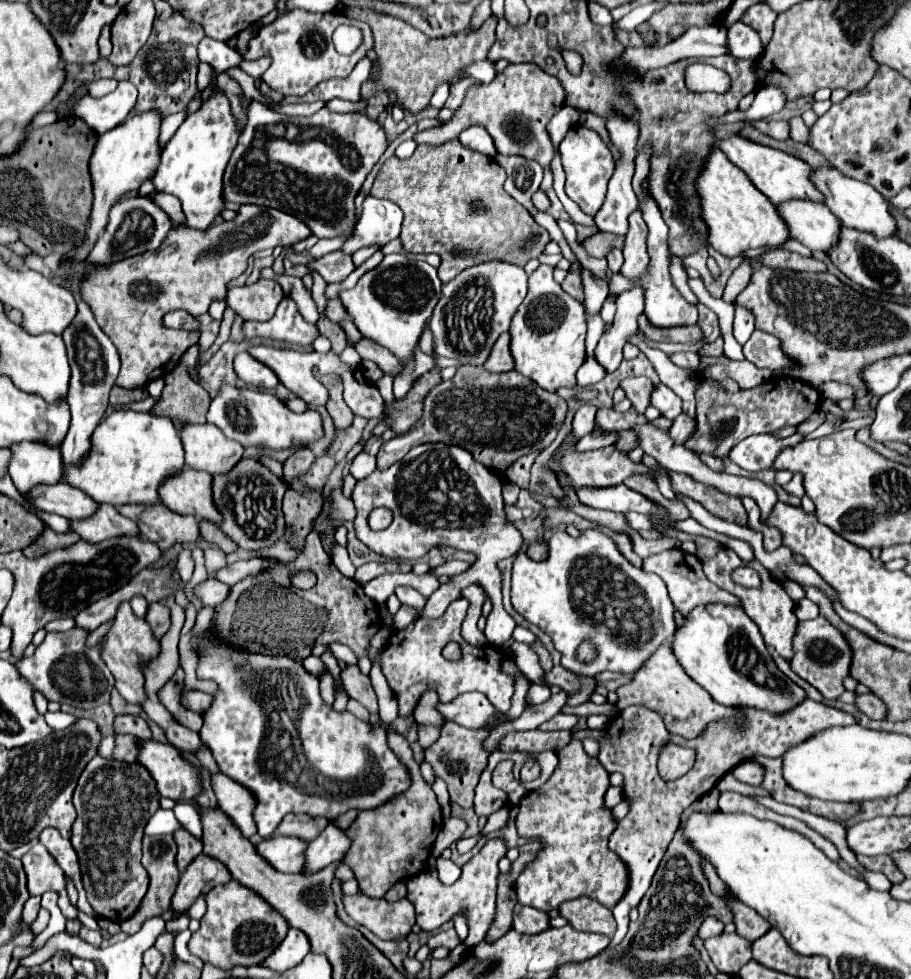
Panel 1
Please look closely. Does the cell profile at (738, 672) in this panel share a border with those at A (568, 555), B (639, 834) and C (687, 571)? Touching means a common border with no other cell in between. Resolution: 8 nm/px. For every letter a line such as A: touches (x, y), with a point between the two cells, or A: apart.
A: touches (673, 634)
B: touches (772, 712)
C: touches (713, 603)

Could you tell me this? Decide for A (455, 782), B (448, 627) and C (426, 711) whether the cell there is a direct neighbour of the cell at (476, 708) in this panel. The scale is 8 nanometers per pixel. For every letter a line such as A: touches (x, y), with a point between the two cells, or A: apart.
A: touches (467, 727)
B: touches (471, 692)
C: touches (441, 713)

